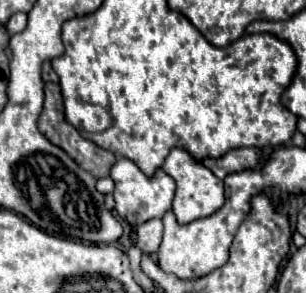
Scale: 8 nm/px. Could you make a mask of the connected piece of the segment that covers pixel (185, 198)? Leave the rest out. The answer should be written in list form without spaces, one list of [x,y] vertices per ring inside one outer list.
[[[171,149],[163,163],[163,171],[167,171],[175,183],[175,197],[173,197],[173,211],[179,219],[179,223],[191,223],[191,219],[201,219],[203,215],[211,215],[211,211],[217,211],[223,205],[223,181],[217,179],[203,163],[195,161],[185,149]]]

